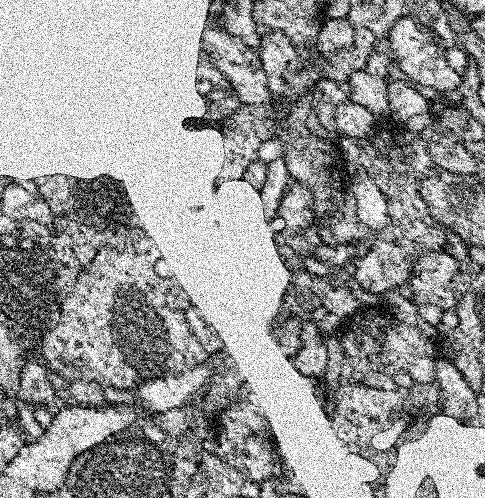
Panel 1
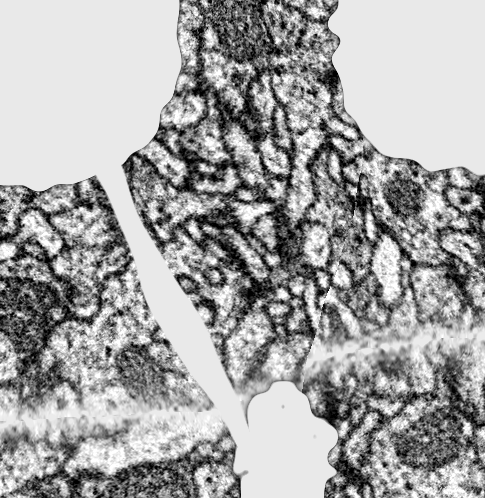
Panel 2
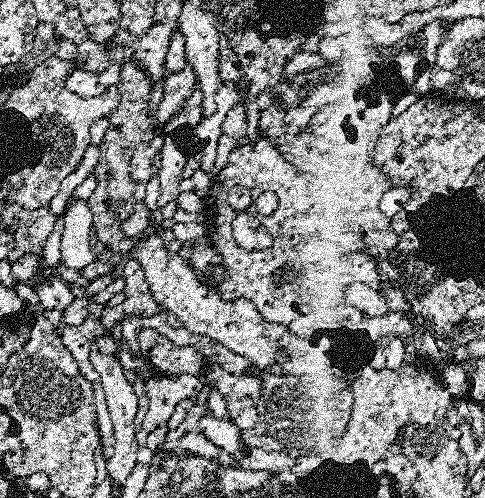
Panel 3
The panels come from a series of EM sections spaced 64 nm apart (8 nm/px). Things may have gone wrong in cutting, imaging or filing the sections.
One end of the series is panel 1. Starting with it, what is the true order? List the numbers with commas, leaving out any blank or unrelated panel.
1, 2, 3

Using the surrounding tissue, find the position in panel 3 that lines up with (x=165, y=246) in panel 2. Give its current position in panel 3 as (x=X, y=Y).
(x=281, y=163)

